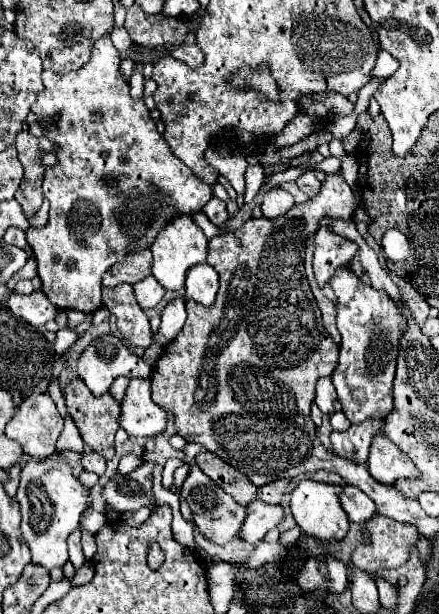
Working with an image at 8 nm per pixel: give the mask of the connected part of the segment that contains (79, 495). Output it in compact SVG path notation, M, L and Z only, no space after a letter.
M58 456L48 460L30 460L20 472L20 486L16 500L22 512L20 532L30 548L32 562L52 570L68 562L68 536L78 528L80 516L90 502L90 492L72 476L72 470Z

